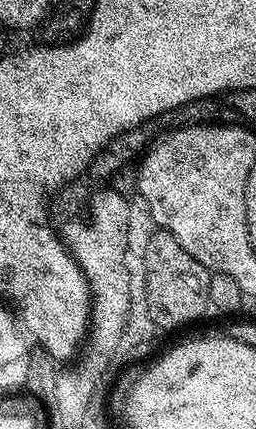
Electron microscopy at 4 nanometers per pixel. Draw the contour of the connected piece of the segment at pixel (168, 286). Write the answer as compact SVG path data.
M154 231L148 239L147 251L144 252L144 276L147 280L148 311L152 319L160 323L165 331L178 329L181 325L190 325L201 319L210 309L208 283L210 270L199 261L192 259L171 233Z

